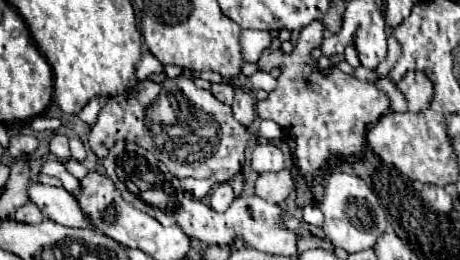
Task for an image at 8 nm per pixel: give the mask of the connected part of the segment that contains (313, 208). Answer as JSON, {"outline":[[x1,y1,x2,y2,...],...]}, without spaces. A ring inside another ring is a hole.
{"outline":[[317,203,305,205,305,207,303,207,303,219,305,219,307,223,313,223,313,225,321,227,321,225,323,225,323,213,321,213,319,205,317,205]]}

